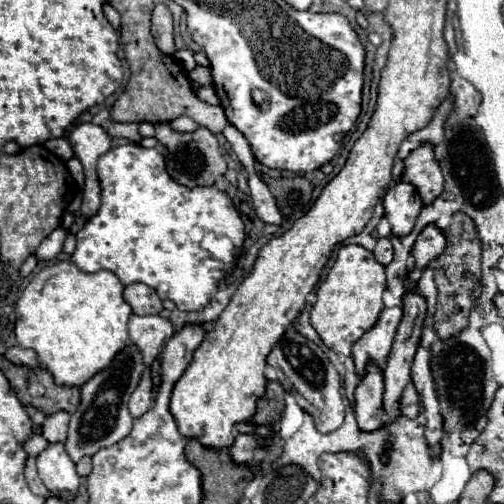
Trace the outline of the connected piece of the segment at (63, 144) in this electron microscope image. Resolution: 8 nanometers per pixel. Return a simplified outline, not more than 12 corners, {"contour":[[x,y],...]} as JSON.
{"contour":[[48,140],[44,146],[50,148],[64,162],[74,158],[68,140]]}

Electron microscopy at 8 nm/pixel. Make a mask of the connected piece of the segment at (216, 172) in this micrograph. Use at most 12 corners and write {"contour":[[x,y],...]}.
{"contour":[[156,126],[166,170],[186,188],[212,186],[226,172],[208,128]]}

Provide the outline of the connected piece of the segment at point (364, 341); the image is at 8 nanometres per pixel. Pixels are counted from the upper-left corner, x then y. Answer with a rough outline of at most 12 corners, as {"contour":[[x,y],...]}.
{"contour":[[384,308],[374,328],[352,346],[356,374],[384,368],[402,308]]}

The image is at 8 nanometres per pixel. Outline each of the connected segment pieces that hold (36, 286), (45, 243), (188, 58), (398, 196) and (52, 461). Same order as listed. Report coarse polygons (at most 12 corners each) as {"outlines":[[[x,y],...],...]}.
{"outlines":[[[50,264],[16,302],[16,342],[80,386],[128,342],[108,270]],[[56,228],[36,250],[38,258],[56,258],[62,252],[66,232]],[[178,50],[174,58],[188,74],[196,68],[194,52]],[[408,180],[390,188],[382,204],[392,234],[404,236],[424,206]],[[50,444],[38,458],[44,486],[74,502],[80,486],[64,444]]]}

